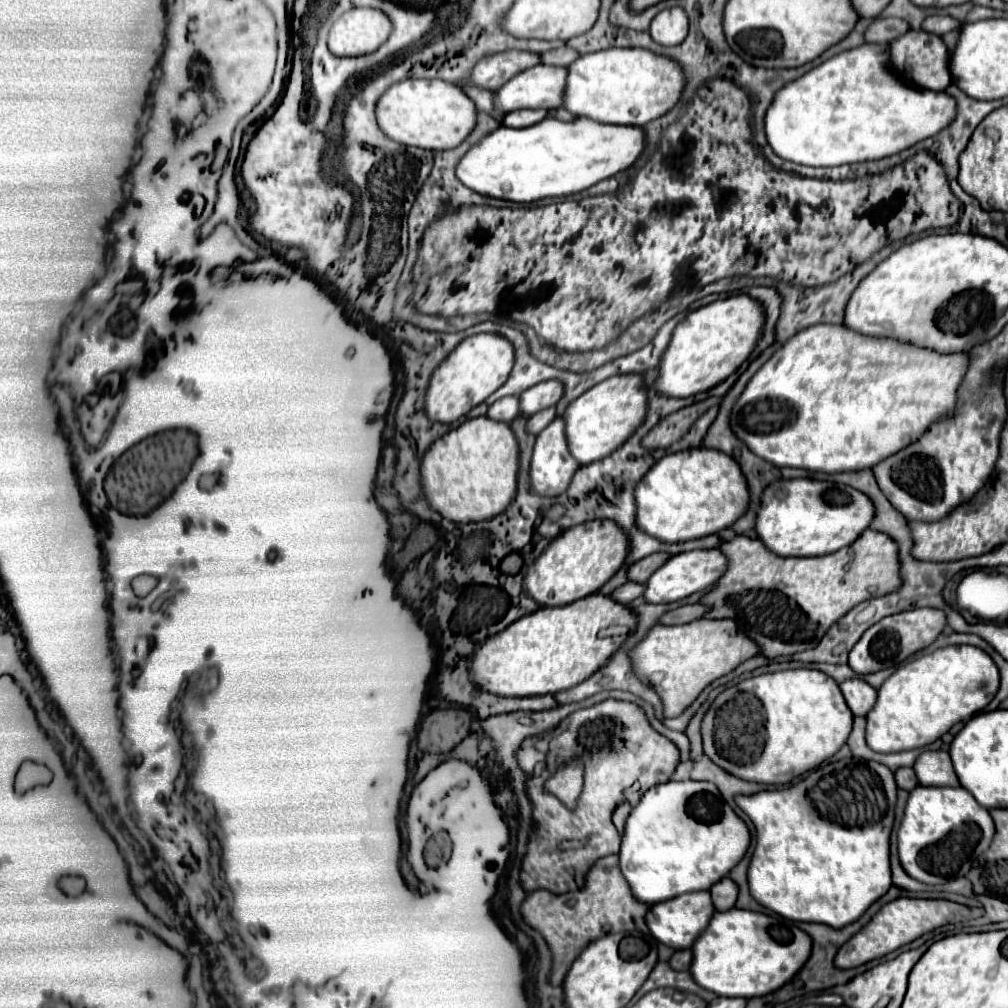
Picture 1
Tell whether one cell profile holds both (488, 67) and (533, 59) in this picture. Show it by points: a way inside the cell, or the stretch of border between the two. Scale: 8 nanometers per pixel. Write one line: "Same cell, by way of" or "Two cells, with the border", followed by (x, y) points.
Same cell, by way of (497, 58)

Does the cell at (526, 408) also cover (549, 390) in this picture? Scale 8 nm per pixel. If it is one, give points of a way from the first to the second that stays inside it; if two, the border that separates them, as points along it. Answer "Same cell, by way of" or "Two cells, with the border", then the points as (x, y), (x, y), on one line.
Same cell, by way of (535, 396)

